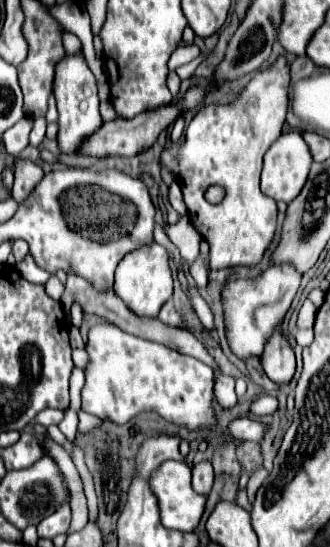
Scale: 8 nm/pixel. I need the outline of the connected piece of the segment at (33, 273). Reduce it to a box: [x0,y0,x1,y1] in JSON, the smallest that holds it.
[16,252,50,284]

